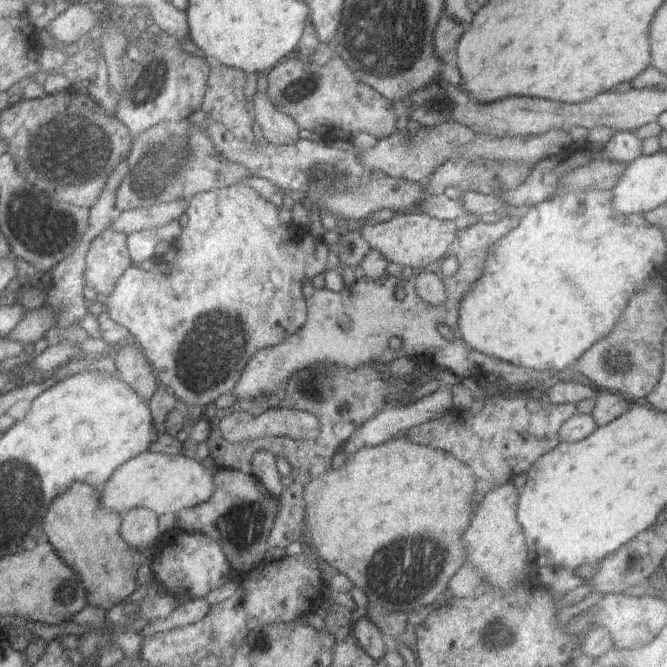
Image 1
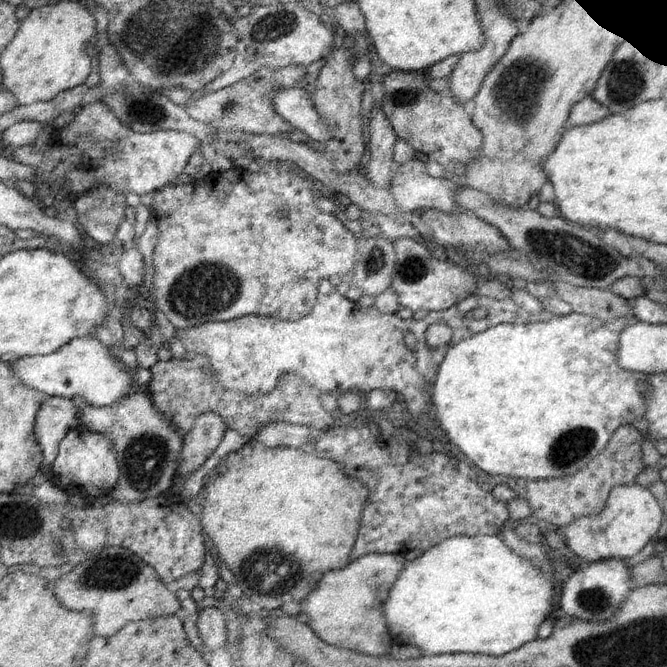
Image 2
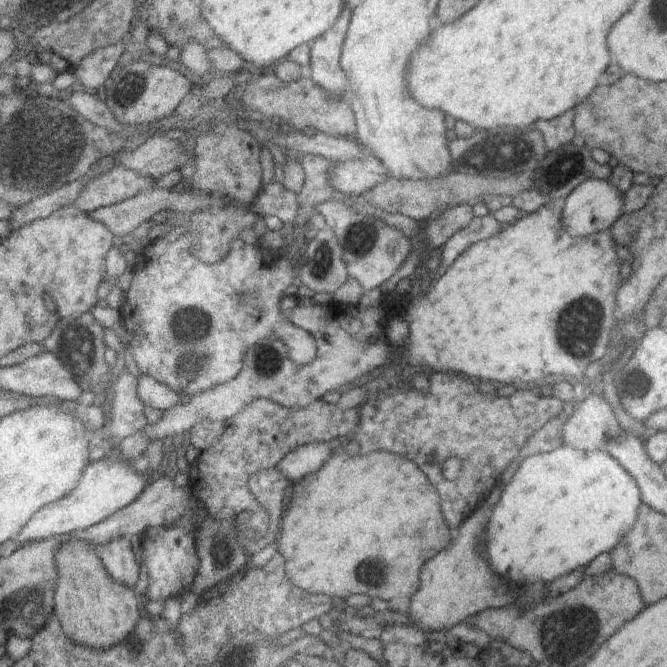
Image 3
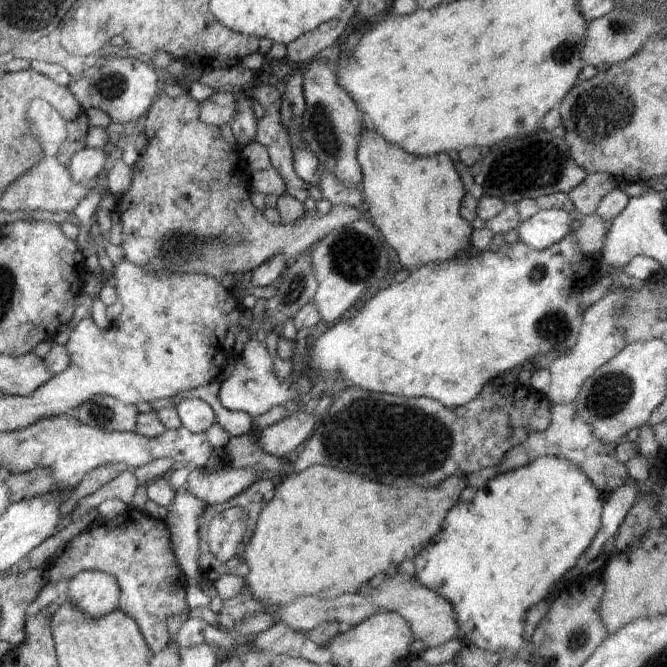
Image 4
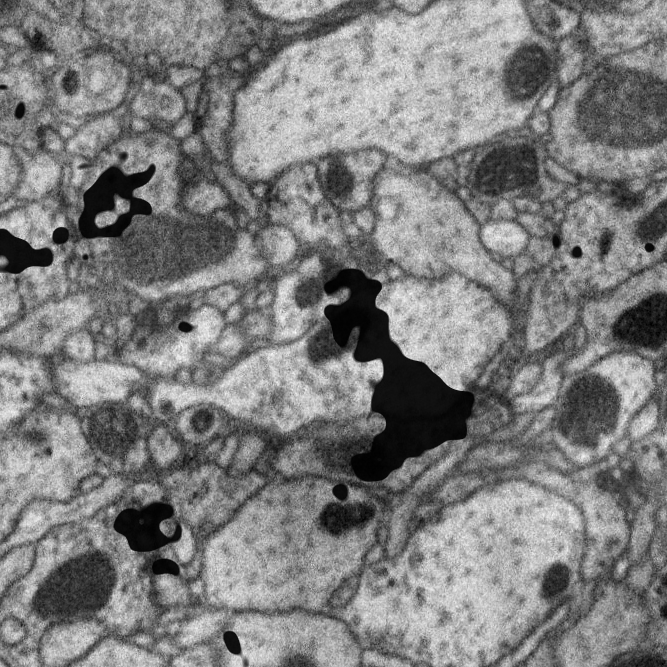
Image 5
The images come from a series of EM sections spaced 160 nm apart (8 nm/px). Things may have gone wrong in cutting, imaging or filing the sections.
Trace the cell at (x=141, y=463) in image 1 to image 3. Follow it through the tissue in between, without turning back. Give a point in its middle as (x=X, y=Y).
(x=110, y=485)

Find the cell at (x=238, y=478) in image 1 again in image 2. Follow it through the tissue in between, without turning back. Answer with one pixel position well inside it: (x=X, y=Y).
(x=148, y=447)

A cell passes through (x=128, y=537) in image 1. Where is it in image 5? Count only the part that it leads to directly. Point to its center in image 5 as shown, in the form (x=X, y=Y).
(x=67, y=642)

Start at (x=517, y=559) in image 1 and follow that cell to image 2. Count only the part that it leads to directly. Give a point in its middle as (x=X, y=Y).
(x=345, y=610)

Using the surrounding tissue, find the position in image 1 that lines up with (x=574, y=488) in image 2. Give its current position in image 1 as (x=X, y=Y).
(x=619, y=356)

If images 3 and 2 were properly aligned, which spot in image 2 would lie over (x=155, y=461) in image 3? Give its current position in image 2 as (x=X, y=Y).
(x=116, y=361)

